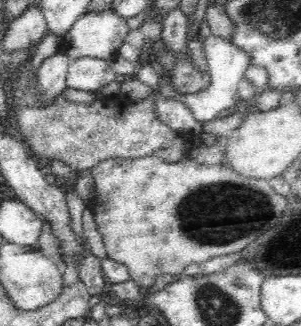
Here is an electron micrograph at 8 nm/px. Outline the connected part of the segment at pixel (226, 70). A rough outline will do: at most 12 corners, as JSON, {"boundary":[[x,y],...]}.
{"boundary":[[228,39],[203,43],[210,84],[177,92],[163,80],[158,92],[192,111],[200,127],[232,111],[252,59]]}

